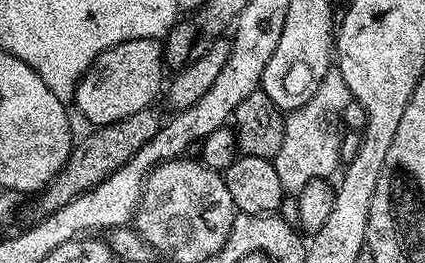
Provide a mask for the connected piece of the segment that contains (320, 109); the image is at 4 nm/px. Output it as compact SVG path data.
M334 62L328 66L315 96L307 104L301 105L286 115L282 147L271 161L275 172L278 173L279 182L283 184L287 194L300 193L306 184L315 179L330 179L338 164L338 168L340 167L340 139L335 138L329 130L327 120L329 116L336 117L351 100L352 94L347 88L346 81L343 80L343 72Z

